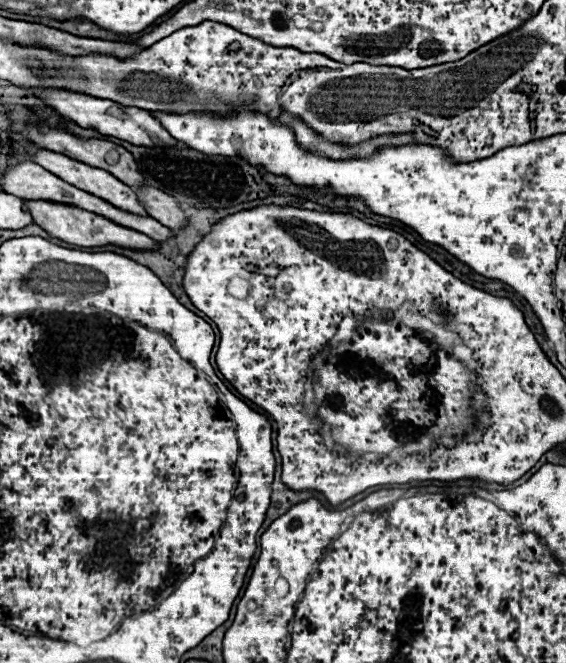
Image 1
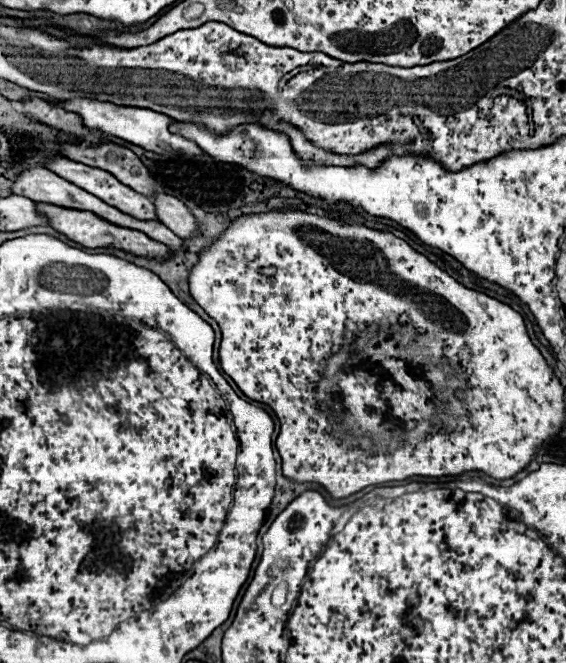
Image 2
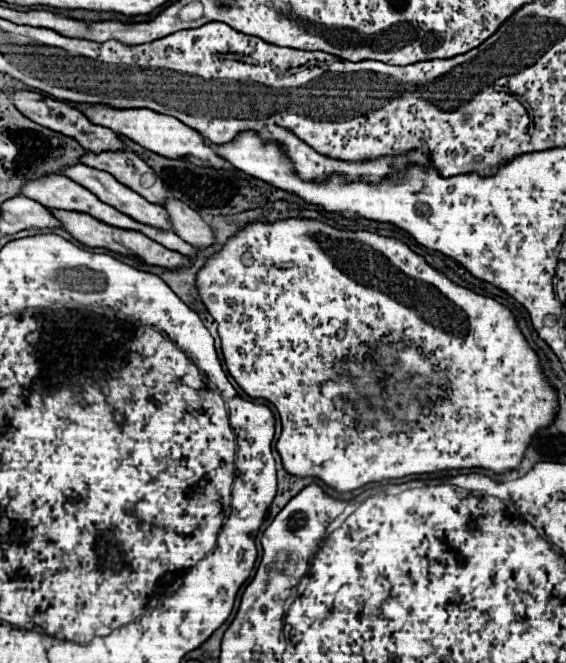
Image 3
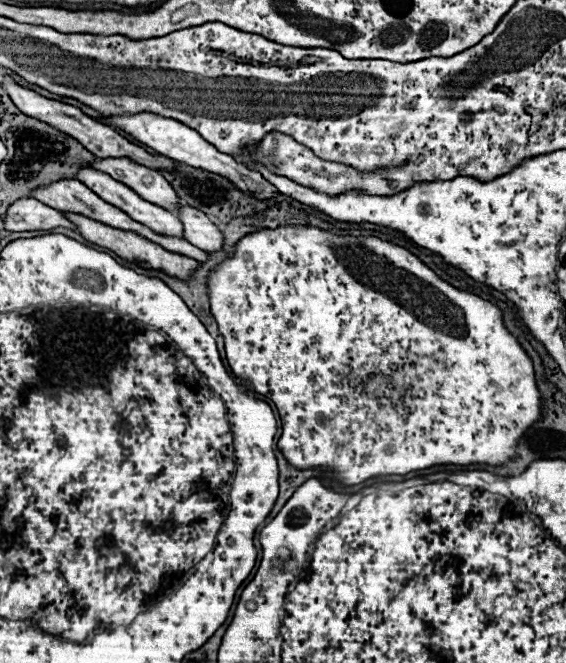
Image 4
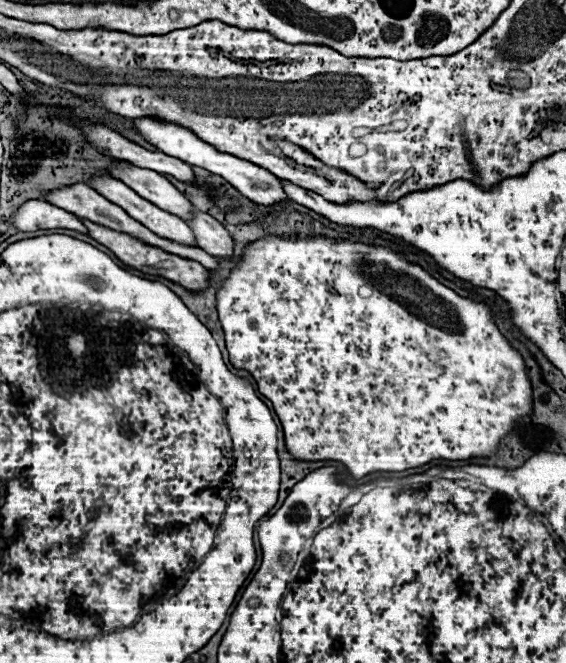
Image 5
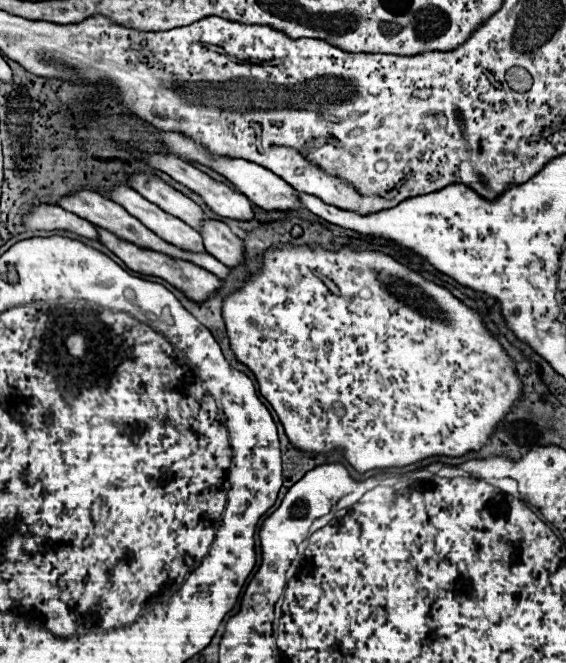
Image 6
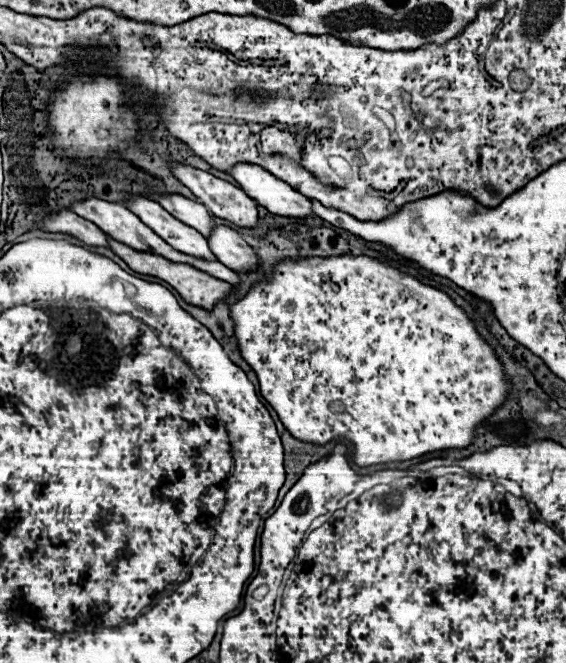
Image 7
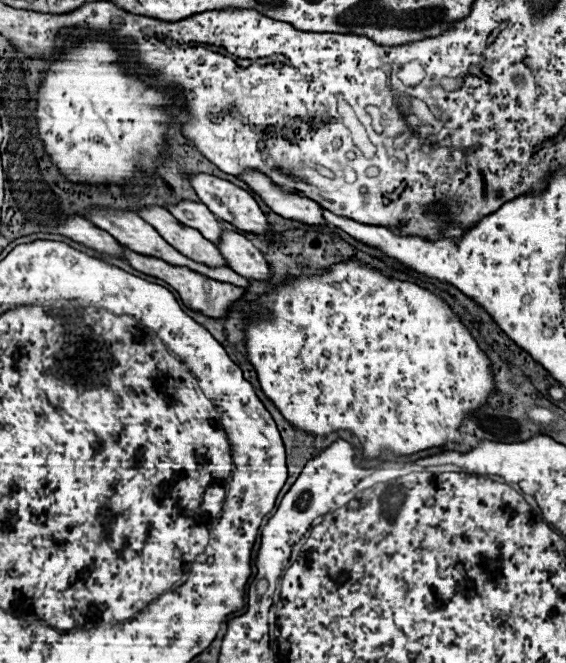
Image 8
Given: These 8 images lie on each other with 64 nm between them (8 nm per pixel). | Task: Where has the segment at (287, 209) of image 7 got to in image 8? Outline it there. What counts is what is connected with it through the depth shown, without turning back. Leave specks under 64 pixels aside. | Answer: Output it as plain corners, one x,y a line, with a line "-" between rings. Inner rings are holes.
244,172
242,182
246,182
276,214
310,226
326,226
326,220
322,220
322,208
314,200
284,192
262,172

